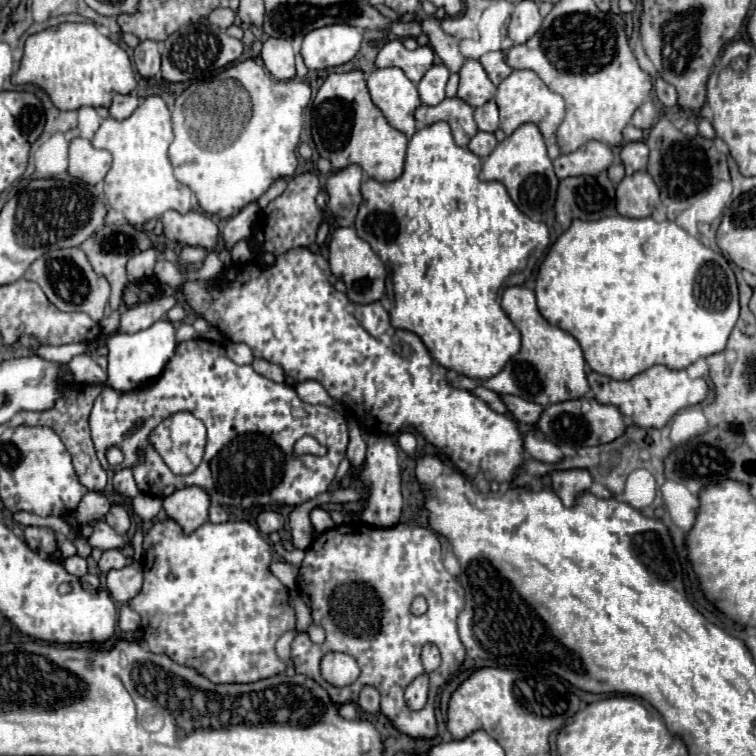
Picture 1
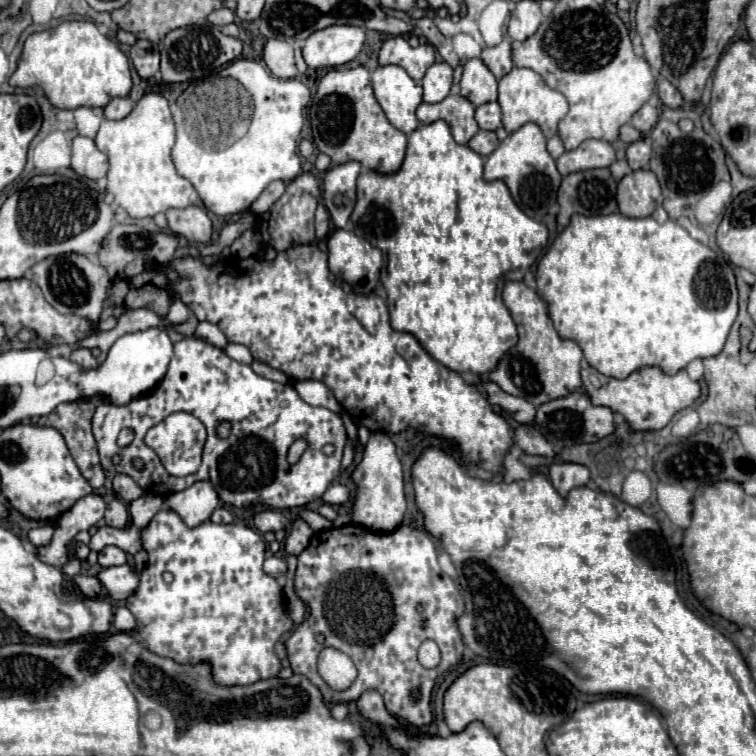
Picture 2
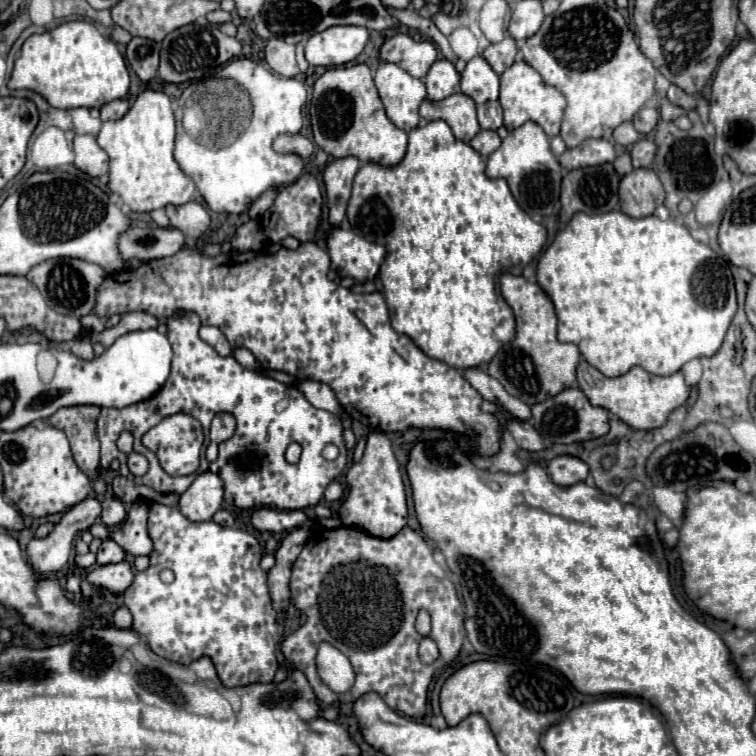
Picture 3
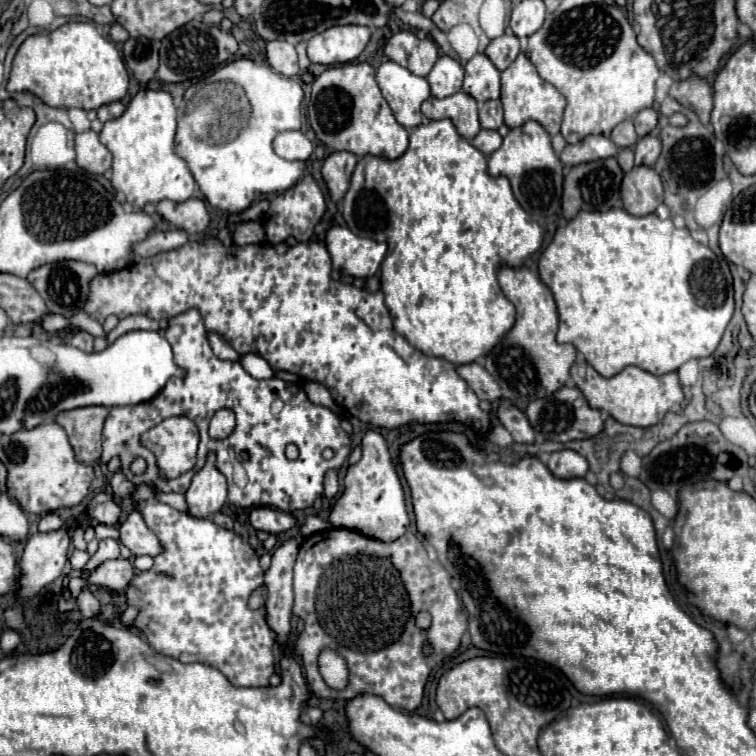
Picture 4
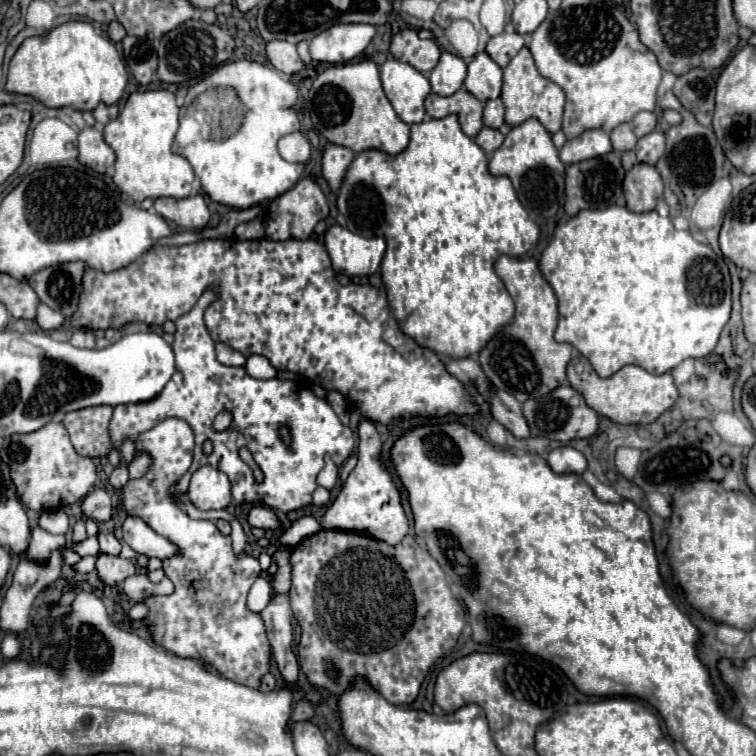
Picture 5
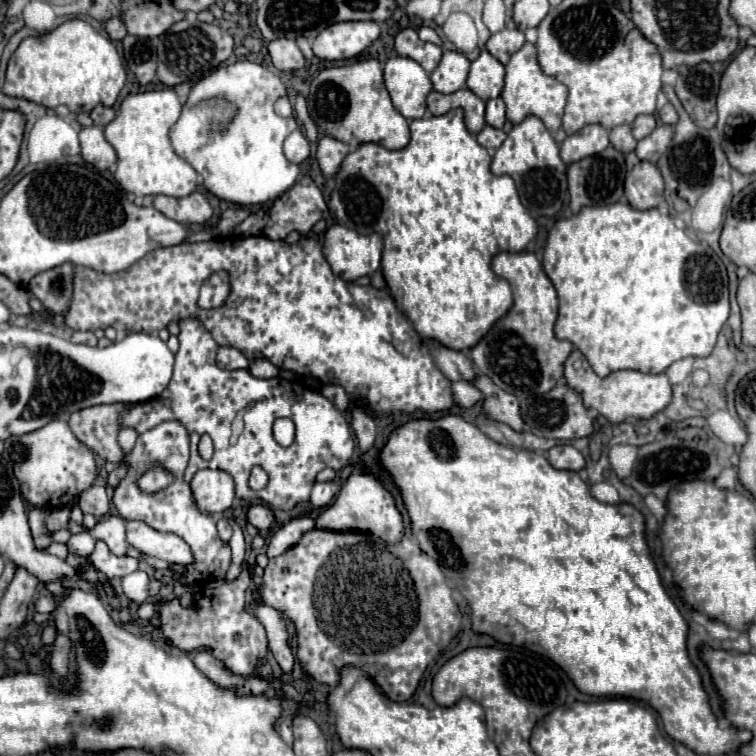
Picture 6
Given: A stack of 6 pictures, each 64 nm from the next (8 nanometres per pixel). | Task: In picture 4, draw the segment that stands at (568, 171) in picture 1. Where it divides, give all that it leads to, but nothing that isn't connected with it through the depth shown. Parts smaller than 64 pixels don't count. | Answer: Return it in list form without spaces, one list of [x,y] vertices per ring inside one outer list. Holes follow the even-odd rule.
[[[586,136],[580,144],[568,144],[560,154],[560,162],[564,166],[578,166],[586,162],[596,162],[604,158],[616,156],[616,146],[606,136]]]

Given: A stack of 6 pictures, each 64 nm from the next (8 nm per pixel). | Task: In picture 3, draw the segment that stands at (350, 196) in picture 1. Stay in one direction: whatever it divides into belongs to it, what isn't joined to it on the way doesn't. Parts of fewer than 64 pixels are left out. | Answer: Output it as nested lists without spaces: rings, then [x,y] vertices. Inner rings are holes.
[[[352,156],[332,160],[324,168],[324,186],[326,186],[326,198],[328,198],[328,210],[330,210],[330,224],[340,226],[346,218],[348,200],[352,196],[352,180],[356,172],[360,170],[360,162]]]

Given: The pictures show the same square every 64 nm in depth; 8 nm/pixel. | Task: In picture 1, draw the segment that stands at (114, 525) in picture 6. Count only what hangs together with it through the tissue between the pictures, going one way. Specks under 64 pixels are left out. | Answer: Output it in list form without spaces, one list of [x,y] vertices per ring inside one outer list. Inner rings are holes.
[[[106,550],[98,562],[98,568],[102,572],[110,572],[110,570],[120,570],[128,564],[128,560],[124,558],[124,554],[120,550]]]

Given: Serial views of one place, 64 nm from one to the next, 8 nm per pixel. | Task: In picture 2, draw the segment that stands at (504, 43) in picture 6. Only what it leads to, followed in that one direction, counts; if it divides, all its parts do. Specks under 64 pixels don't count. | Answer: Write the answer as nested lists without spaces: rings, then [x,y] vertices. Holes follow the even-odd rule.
[[[504,40],[494,48],[484,48],[484,52],[480,54],[480,60],[488,66],[488,70],[496,76],[496,80],[500,80],[502,76],[506,76],[514,64],[512,64],[512,48],[510,42]]]

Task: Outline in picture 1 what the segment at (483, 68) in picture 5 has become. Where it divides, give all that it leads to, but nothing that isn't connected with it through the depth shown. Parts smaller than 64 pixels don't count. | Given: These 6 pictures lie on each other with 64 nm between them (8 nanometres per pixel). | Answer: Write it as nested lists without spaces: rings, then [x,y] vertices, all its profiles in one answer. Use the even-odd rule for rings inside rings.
[[[466,60],[458,74],[460,74],[458,98],[464,100],[468,106],[472,108],[484,106],[494,96],[496,88],[478,60]]]

